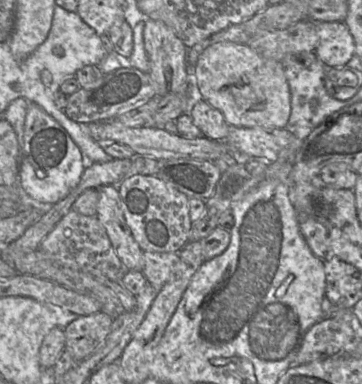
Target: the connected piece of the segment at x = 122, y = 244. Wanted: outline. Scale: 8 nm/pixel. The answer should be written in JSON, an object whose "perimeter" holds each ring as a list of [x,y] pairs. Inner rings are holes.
{"perimeter":[[[108,185],[98,190],[97,218],[106,229],[113,249],[126,270],[142,271],[144,251],[125,221],[117,186]]]}

